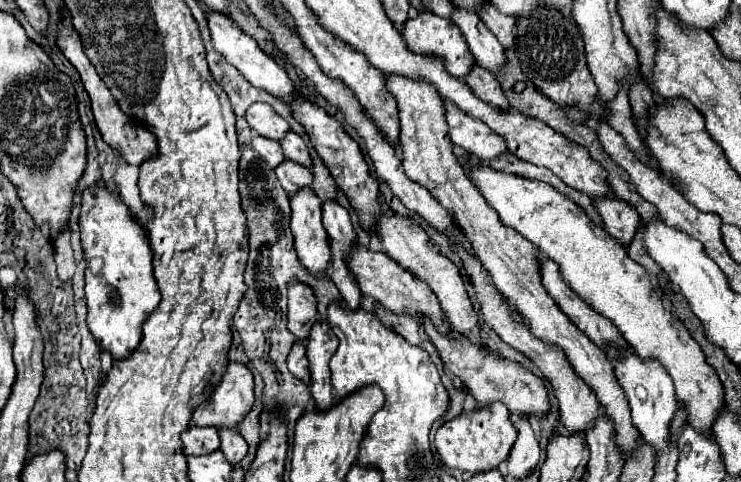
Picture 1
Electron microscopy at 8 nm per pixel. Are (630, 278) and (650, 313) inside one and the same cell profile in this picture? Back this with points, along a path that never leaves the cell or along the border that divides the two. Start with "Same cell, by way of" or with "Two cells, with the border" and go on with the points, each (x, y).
Same cell, by way of (638, 297)

